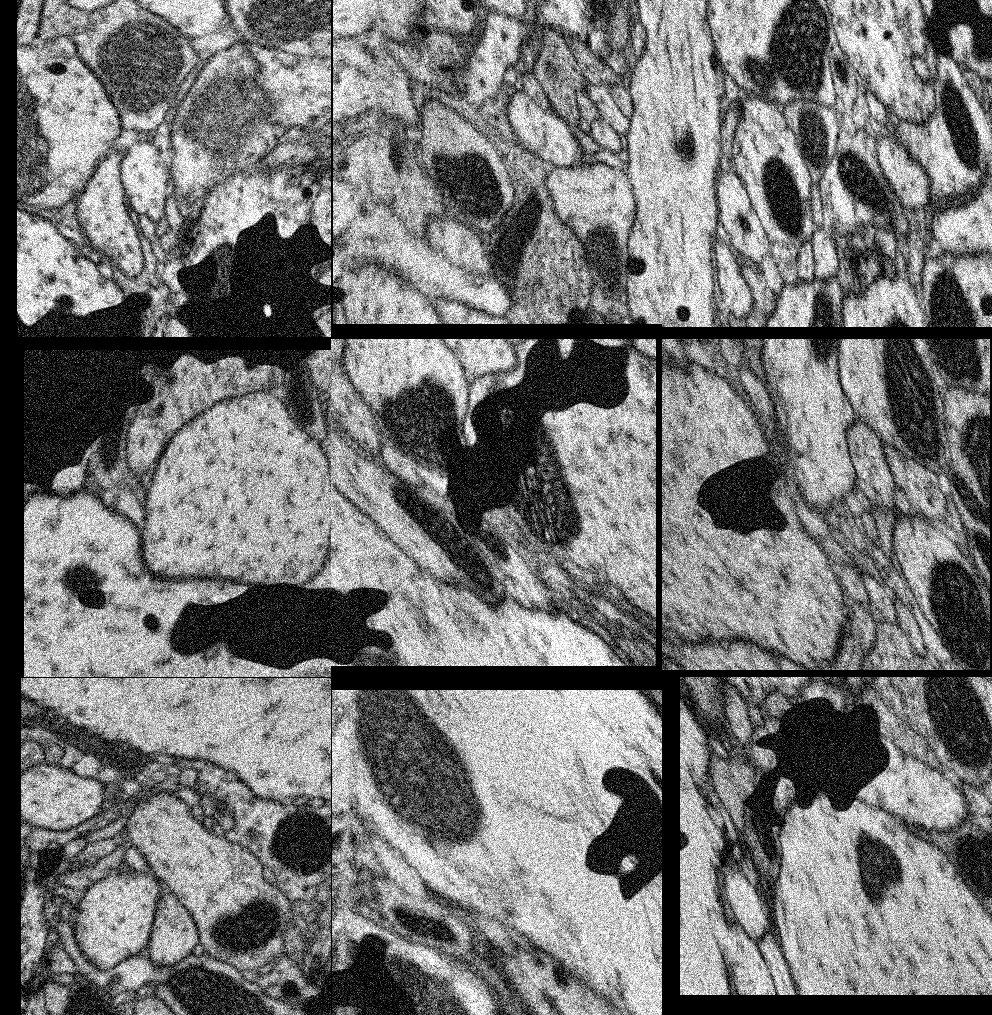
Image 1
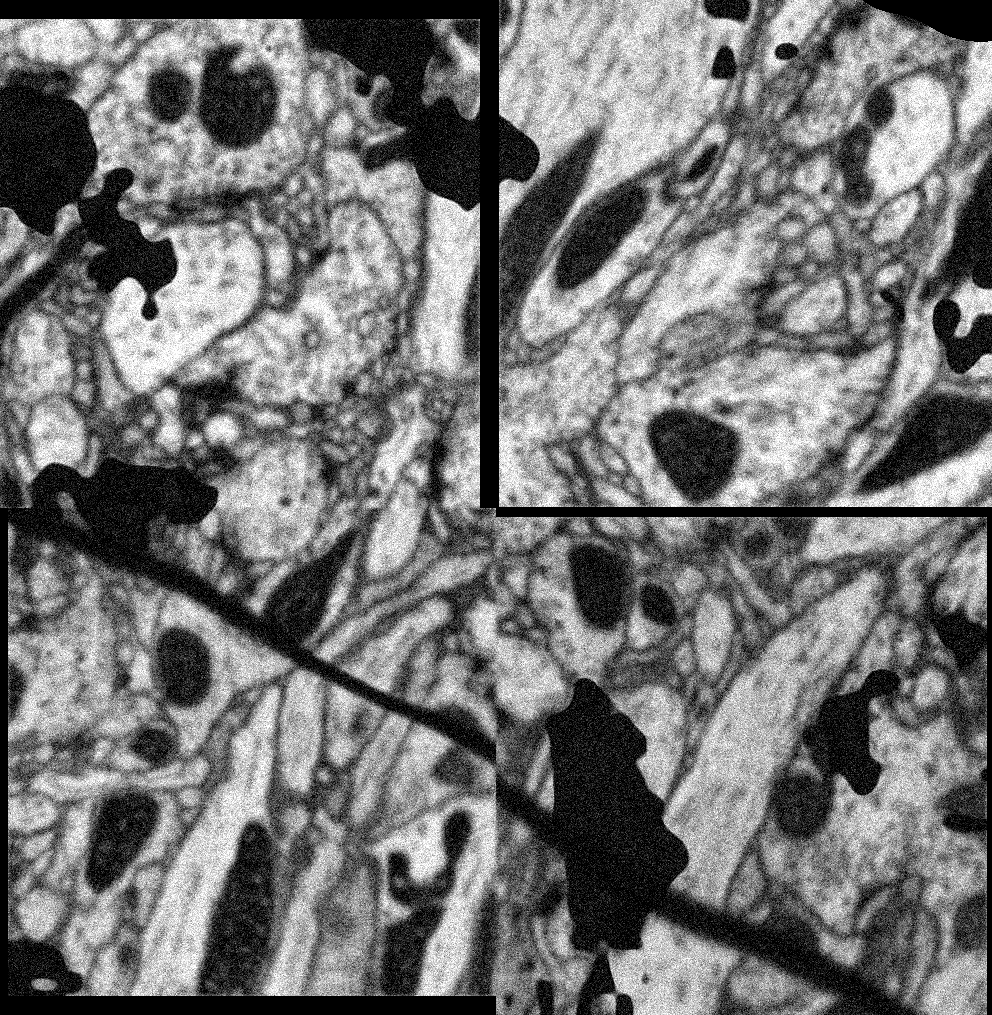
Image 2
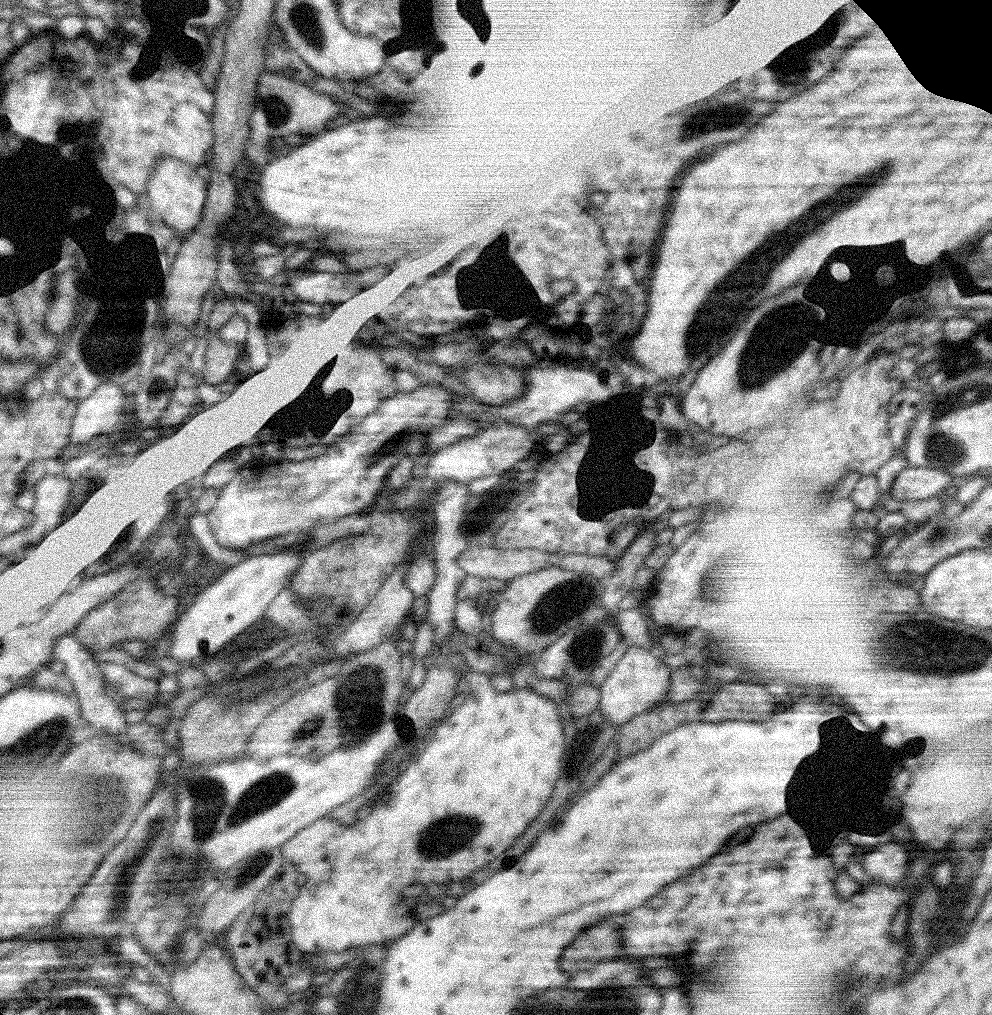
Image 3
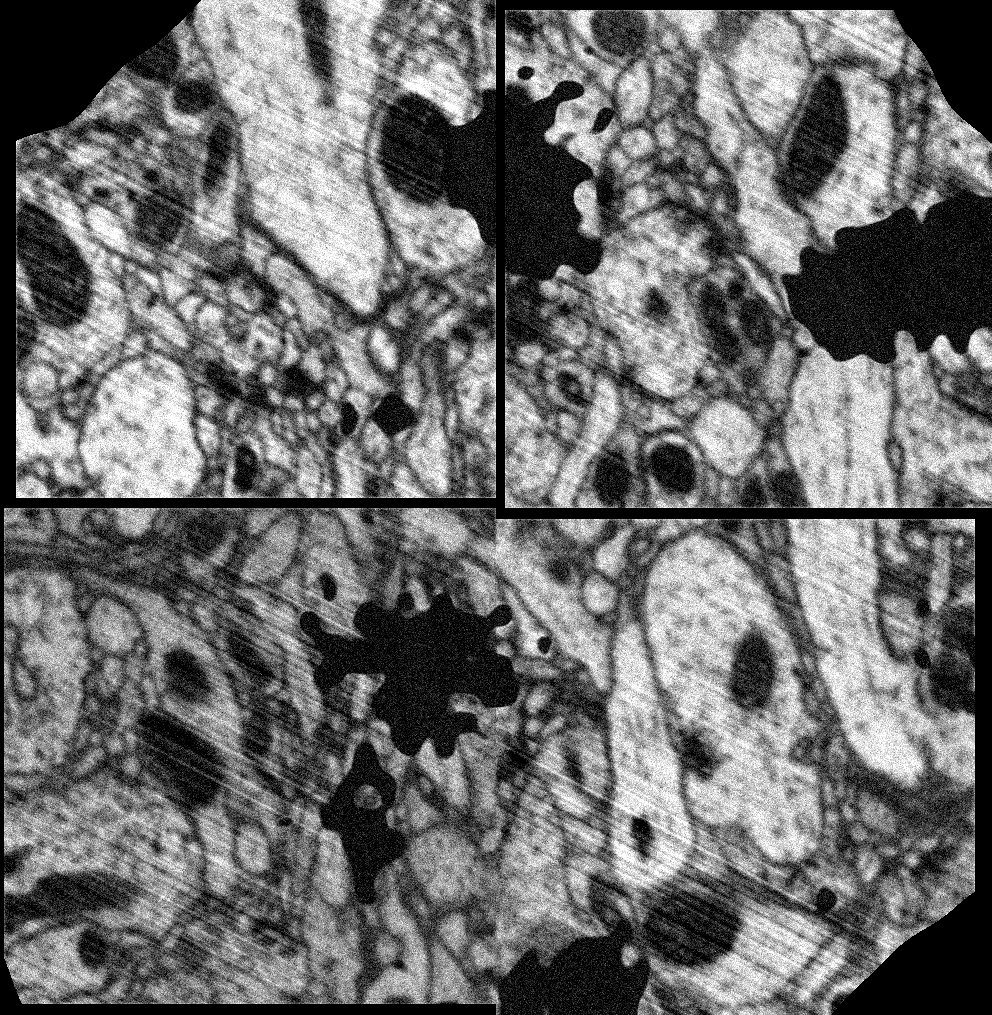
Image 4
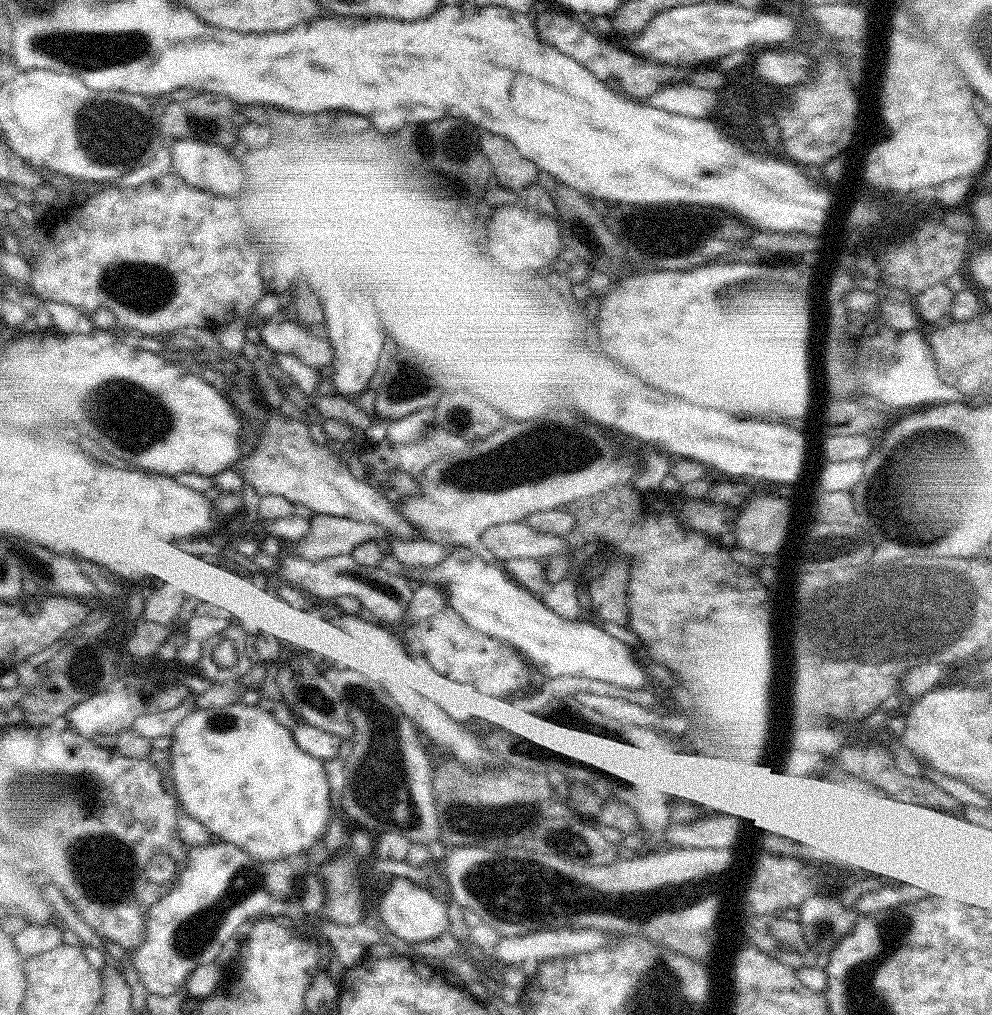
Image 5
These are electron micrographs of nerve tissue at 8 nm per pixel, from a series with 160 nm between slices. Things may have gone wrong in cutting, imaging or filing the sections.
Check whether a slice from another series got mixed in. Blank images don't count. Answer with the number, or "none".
1

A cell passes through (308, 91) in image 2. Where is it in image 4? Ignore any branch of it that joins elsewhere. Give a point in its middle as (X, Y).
(151, 313)

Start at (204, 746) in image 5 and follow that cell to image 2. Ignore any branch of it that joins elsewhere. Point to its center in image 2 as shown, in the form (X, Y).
(194, 280)

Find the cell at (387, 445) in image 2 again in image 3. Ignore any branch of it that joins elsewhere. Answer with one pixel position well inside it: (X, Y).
(557, 388)

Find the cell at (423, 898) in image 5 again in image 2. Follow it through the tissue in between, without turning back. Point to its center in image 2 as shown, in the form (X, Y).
(57, 434)

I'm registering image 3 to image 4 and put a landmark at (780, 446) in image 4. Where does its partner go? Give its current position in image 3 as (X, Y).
(664, 726)

